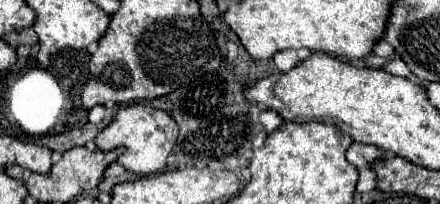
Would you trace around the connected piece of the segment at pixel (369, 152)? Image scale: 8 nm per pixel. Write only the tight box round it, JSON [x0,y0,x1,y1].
[346,143,380,169]

